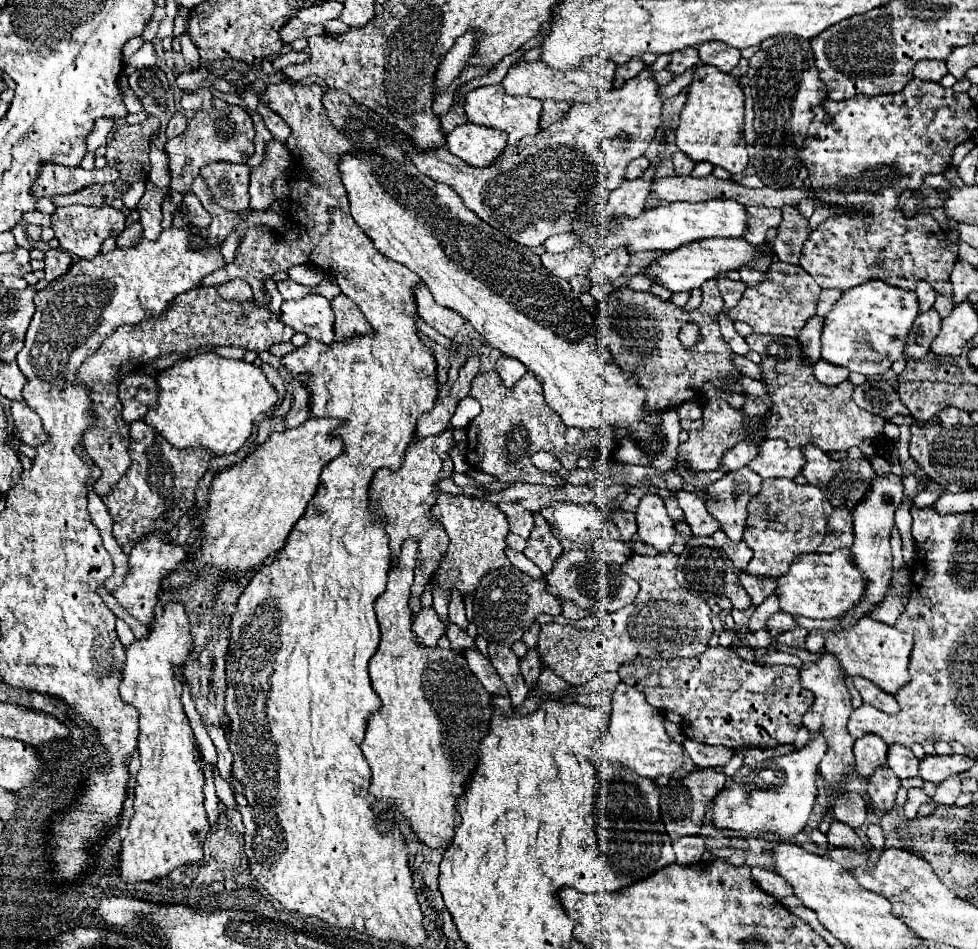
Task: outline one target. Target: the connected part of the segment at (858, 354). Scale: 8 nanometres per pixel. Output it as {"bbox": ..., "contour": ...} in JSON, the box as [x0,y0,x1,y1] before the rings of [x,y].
{"bbox":[822,280,920,376],"contour":[[[870,280],[842,294],[836,306],[824,316],[822,358],[864,376],[884,374],[894,360],[904,358],[908,332],[920,314],[914,290],[896,288],[882,280]]]}

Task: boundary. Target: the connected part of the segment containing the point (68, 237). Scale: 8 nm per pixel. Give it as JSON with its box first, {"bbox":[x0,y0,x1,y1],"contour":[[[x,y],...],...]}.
{"bbox":[52,206,126,260],"contour":[[[64,206],[56,208],[56,212],[52,214],[52,230],[56,232],[56,238],[60,240],[60,246],[64,250],[68,250],[72,256],[90,260],[98,256],[100,246],[108,236],[116,236],[124,230],[124,220],[126,216],[112,206]]]}

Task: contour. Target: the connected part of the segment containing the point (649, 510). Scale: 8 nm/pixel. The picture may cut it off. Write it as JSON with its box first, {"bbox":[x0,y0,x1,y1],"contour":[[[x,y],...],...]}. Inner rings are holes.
{"bbox":[636,494,674,552],"contour":[[[644,494],[636,508],[638,536],[642,542],[660,552],[670,550],[674,542],[674,522],[666,512],[664,500],[658,494]]]}

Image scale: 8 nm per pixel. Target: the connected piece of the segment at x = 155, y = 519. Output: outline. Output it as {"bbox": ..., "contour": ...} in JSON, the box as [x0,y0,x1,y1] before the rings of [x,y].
{"bbox":[102,420,210,546],"contour":[[[136,420],[130,424],[130,458],[132,466],[126,476],[120,478],[116,488],[102,498],[114,518],[112,532],[120,546],[136,542],[154,530],[170,532],[178,524],[196,502],[196,486],[208,468],[210,452],[198,452],[198,448],[176,448],[150,424]]]}

